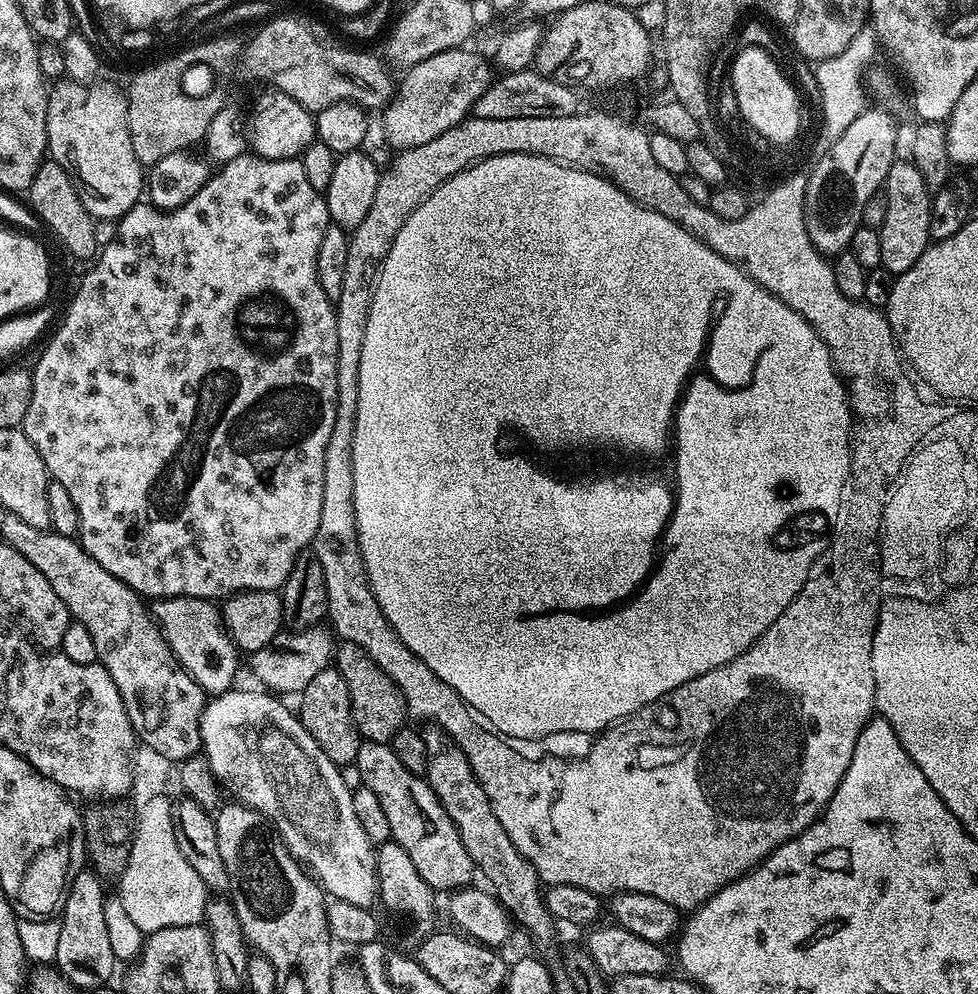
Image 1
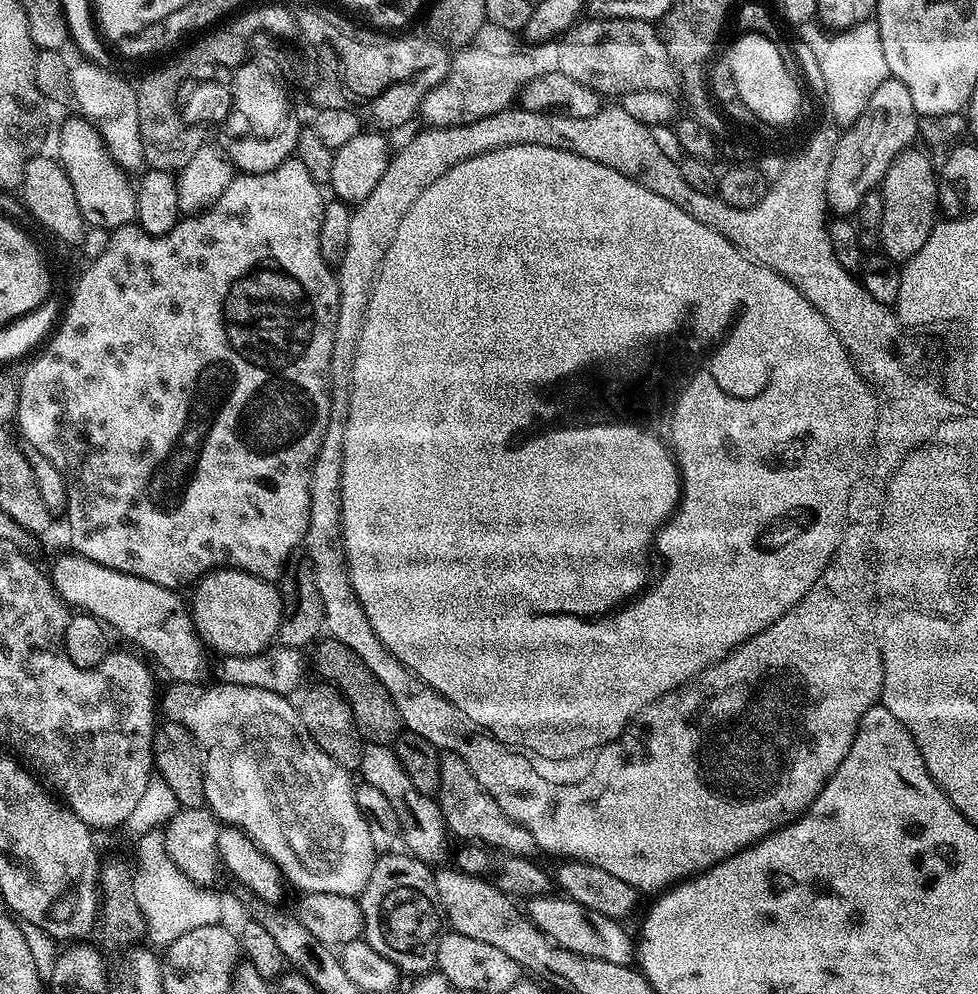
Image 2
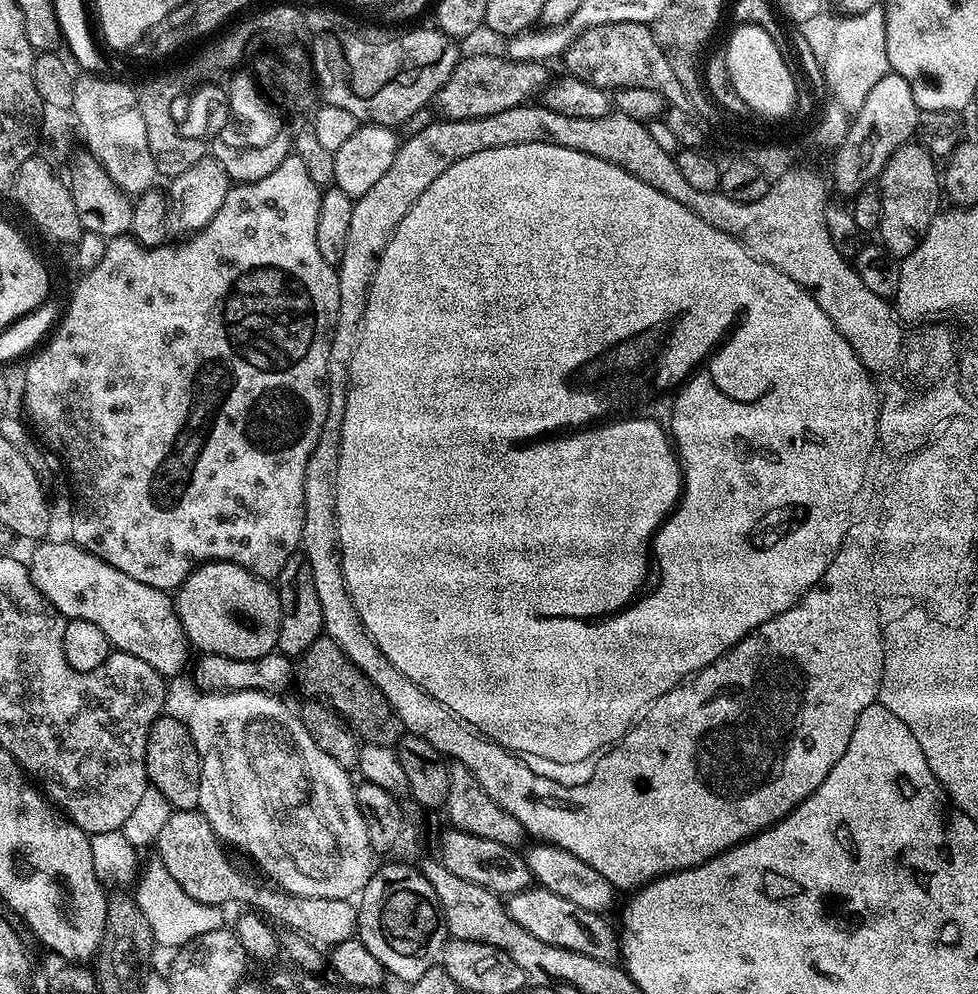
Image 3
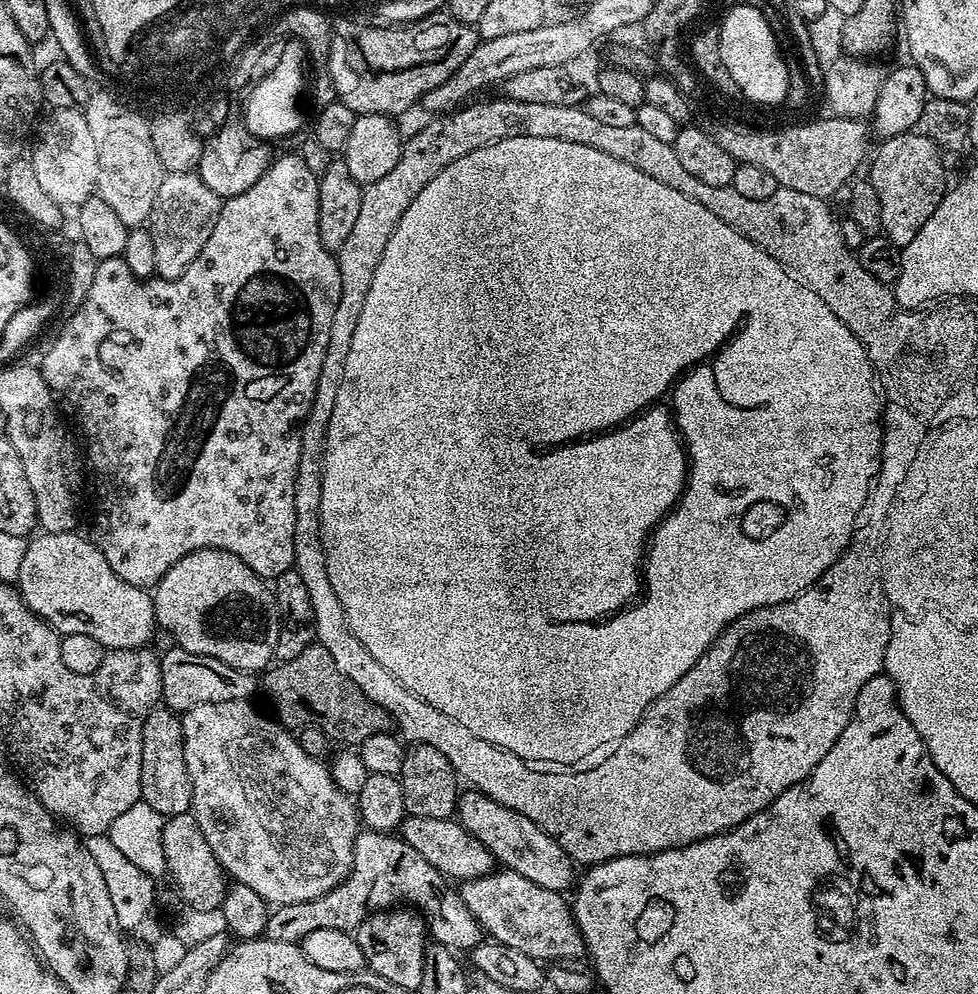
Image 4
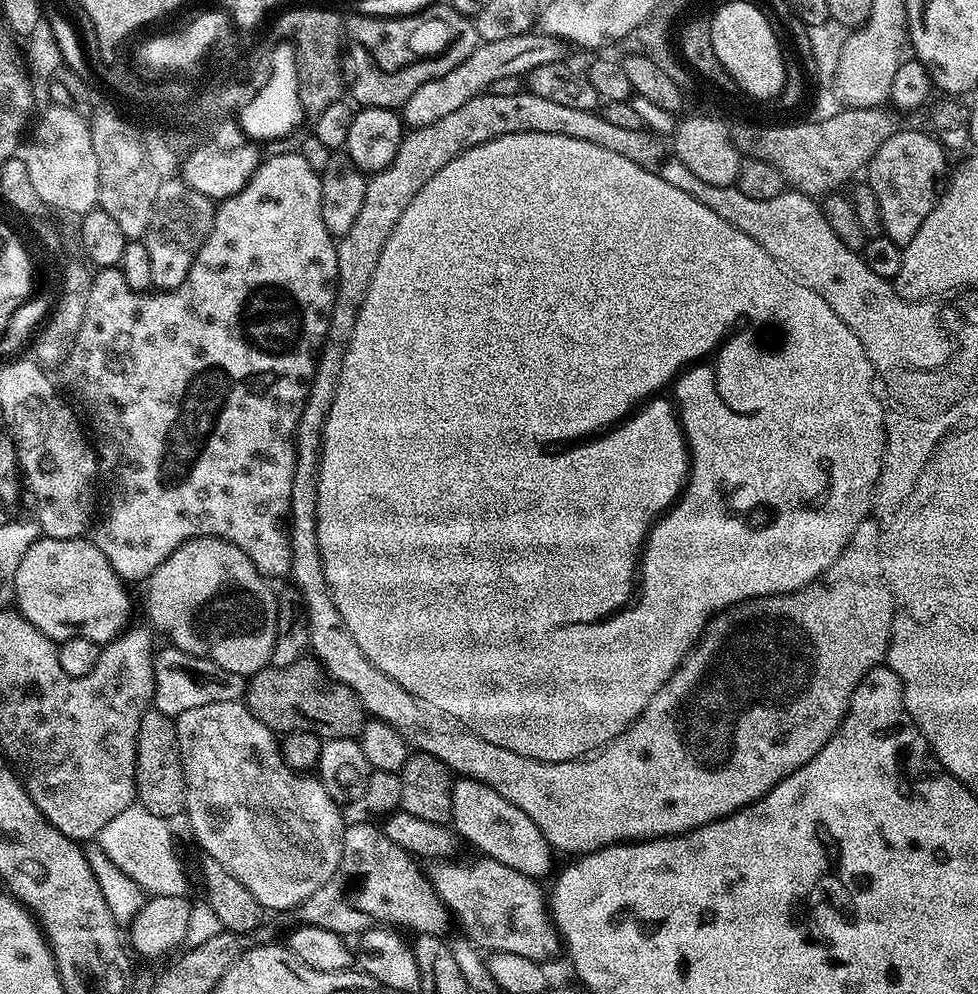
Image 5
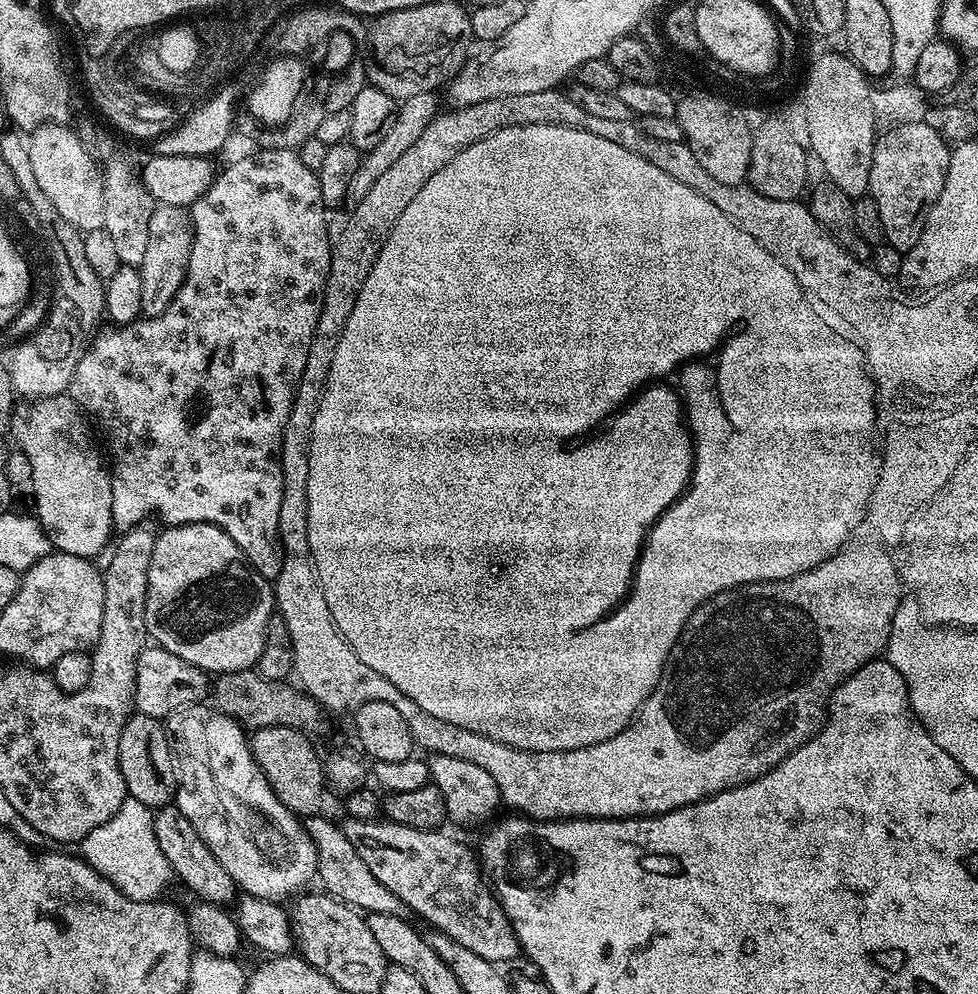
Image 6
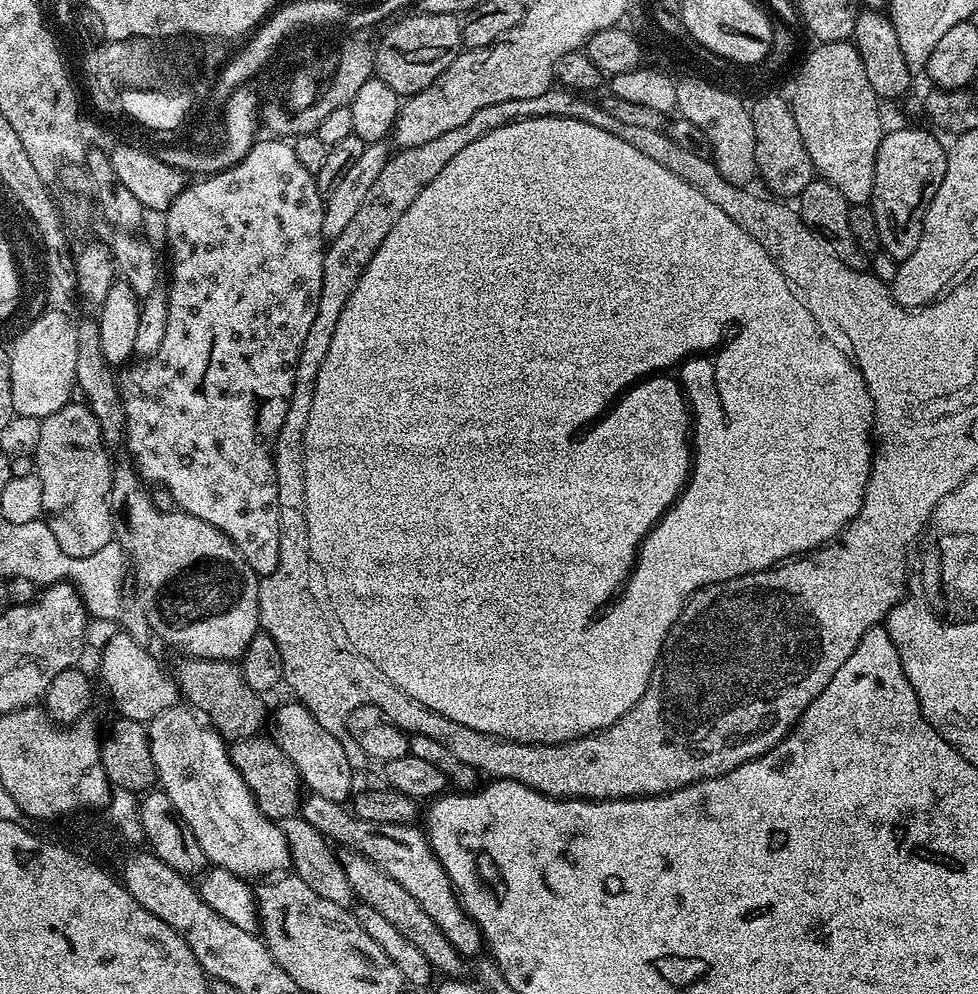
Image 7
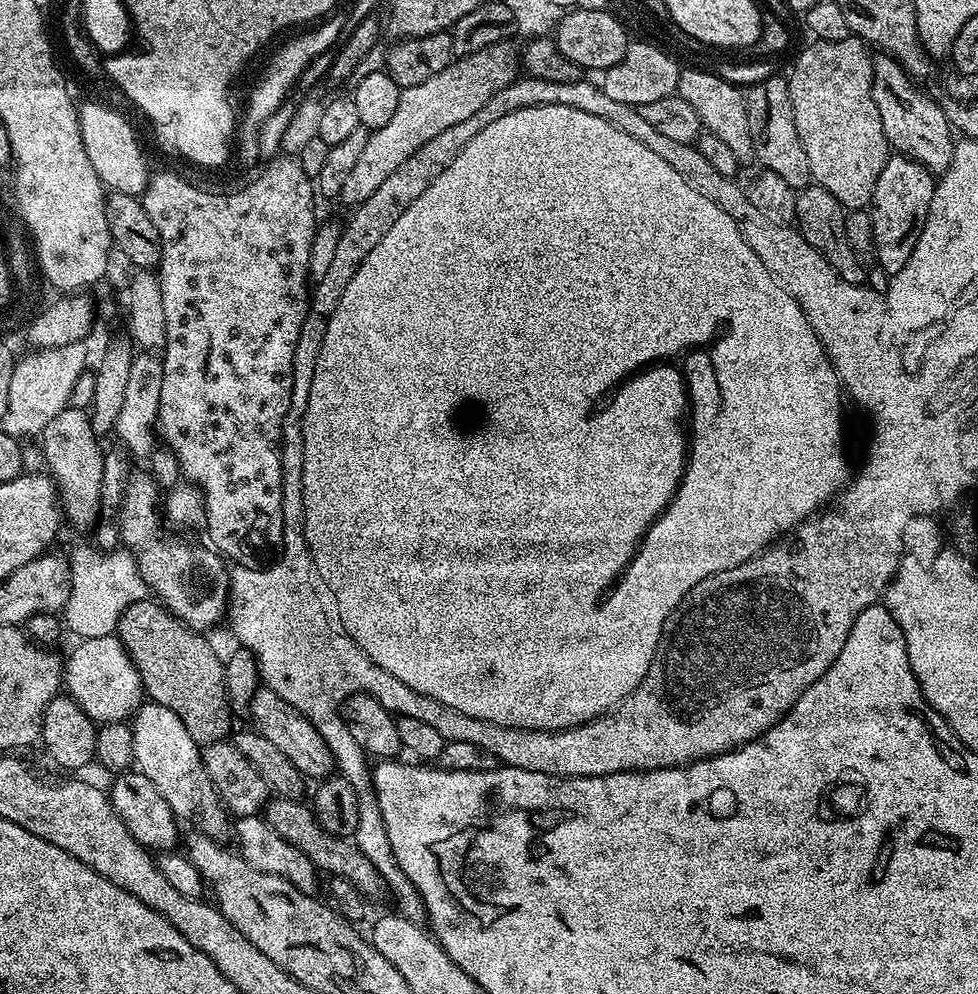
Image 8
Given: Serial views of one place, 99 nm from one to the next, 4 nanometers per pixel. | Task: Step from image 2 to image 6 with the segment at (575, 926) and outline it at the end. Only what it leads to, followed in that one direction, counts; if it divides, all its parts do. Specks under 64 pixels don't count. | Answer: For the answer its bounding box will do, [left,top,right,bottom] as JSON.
[342,819,522,965]

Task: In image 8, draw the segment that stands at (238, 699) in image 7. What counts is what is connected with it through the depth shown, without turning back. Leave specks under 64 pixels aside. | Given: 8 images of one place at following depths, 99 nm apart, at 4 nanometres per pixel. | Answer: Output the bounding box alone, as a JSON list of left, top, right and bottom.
[116,598,232,744]

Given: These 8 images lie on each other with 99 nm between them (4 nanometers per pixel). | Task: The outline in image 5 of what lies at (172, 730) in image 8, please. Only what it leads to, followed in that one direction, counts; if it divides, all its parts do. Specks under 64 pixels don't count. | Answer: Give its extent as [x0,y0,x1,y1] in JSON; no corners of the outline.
[174,700,346,910]

